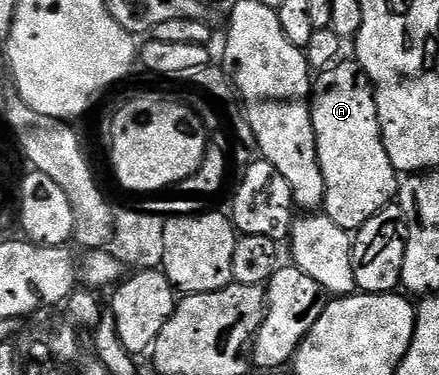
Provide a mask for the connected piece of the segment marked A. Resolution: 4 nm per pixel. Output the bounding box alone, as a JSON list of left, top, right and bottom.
[310,60,397,231]

